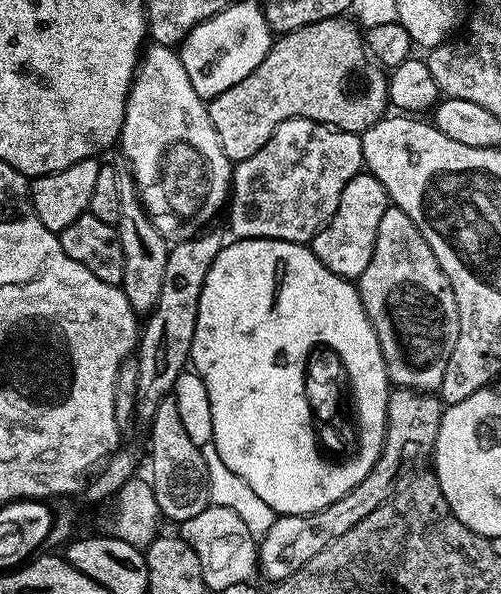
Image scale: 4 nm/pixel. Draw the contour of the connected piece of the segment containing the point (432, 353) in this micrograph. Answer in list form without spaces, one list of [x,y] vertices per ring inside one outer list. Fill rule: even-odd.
[[[393,205],[387,207],[380,221],[380,233],[376,233],[376,249],[372,253],[372,261],[368,261],[368,269],[364,269],[356,286],[370,324],[374,326],[391,384],[413,391],[437,392],[444,381],[444,369],[448,369],[452,349],[456,349],[458,306],[452,285],[448,277],[444,277],[440,261],[436,261],[436,253],[432,253],[428,241],[424,241],[420,229],[416,229],[408,213]]]

